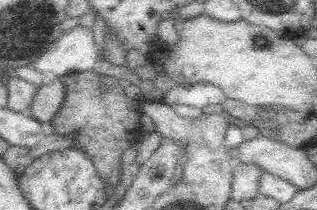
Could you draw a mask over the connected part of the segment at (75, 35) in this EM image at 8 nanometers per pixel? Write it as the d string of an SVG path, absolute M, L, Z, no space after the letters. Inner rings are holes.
M77 25L68 32L63 31L55 43L51 43L51 47L37 57L31 68L37 73L51 73L61 78L91 71L99 59L91 29Z

